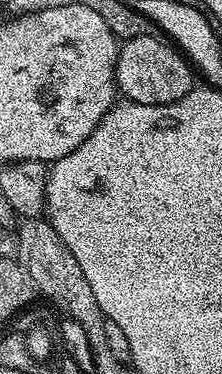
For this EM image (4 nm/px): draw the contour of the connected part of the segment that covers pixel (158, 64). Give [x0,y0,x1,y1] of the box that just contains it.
[114,35,196,106]

